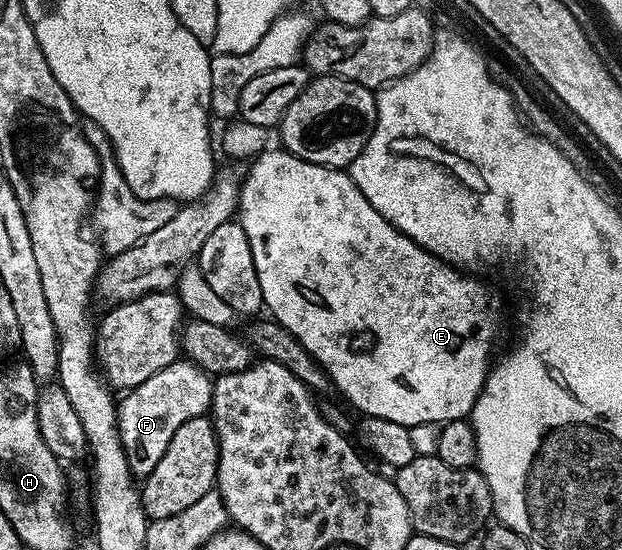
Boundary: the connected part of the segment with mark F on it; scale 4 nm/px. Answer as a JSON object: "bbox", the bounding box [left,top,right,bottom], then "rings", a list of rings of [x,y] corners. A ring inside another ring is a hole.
{"bbox":[118,359,212,479],"rings":[[[177,359],[169,367],[157,371],[157,375],[149,375],[149,379],[145,379],[145,383],[141,383],[136,389],[124,392],[118,398],[119,434],[123,440],[123,450],[127,452],[127,462],[136,478],[146,479],[153,467],[157,467],[161,455],[165,455],[165,447],[169,447],[169,439],[173,439],[173,431],[177,431],[181,423],[202,417],[210,410],[212,384],[212,378],[198,365],[186,359]]]}

